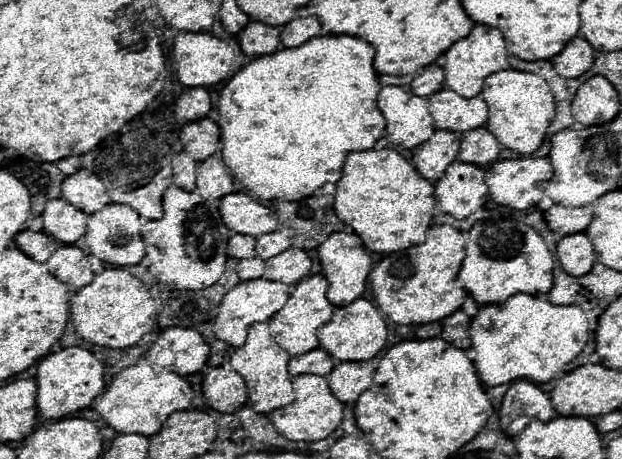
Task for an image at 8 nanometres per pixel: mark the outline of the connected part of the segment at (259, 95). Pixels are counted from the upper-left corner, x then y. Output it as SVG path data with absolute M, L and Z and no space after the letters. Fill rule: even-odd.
M319 35L315 39L309 39L307 43L303 43L301 47L295 49L279 49L271 55L263 55L253 59L249 65L245 65L243 69L239 69L229 83L220 91L217 108L223 123L221 123L221 153L223 153L223 161L225 165L232 171L234 179L242 184L242 191L250 197L259 199L260 201L285 200L299 201L299 197L311 195L313 191L317 191L321 185L325 183L337 183L341 177L341 167L343 167L343 159L347 153L351 151L367 151L373 147L373 143L383 135L385 131L385 119L381 115L381 111L377 109L377 95L379 95L379 85L377 85L377 73L373 69L373 55L375 55L375 47L371 47L367 41L359 39L359 37L349 37L349 35Z

